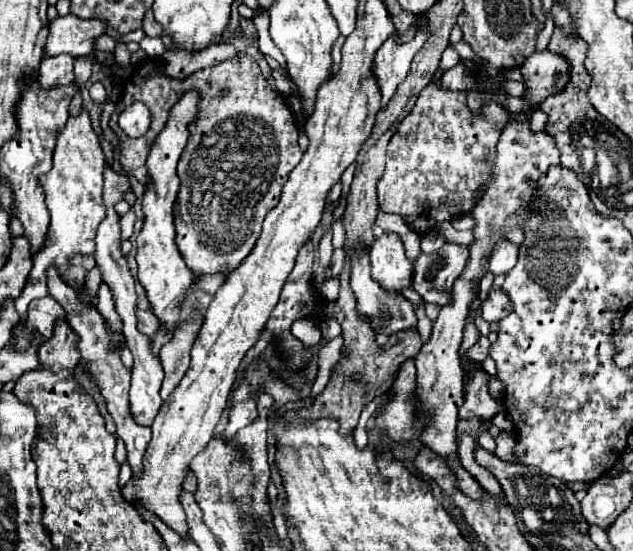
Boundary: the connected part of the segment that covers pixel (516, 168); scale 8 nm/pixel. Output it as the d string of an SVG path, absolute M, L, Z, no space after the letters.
M507 112L507 122L501 130L501 138L495 146L495 156L487 156L491 162L491 180L479 188L479 196L475 198L475 206L471 216L475 220L473 228L473 242L469 244L469 260L461 276L453 284L451 302L445 304L433 322L433 330L429 342L423 344L421 352L415 358L417 364L417 396L421 400L421 414L423 414L423 432L421 442L433 448L439 456L447 456L447 462L455 470L459 482L457 486L471 498L479 498L483 494L481 486L475 478L463 470L457 460L457 444L455 444L455 428L457 428L457 412L463 404L463 368L459 358L459 348L463 340L465 324L469 322L471 304L477 296L479 284L487 274L489 258L497 242L507 240L507 228L523 228L527 224L527 210L537 190L537 180L551 168L561 164L561 152L555 144L555 138L547 132L533 132L531 118L523 116L517 118L515 114Z

